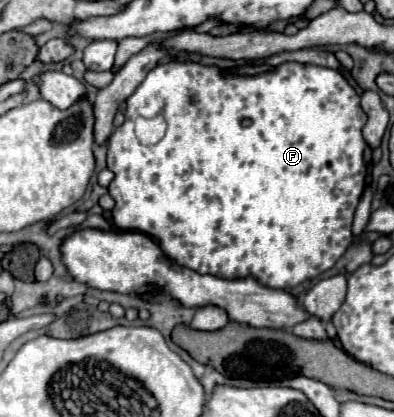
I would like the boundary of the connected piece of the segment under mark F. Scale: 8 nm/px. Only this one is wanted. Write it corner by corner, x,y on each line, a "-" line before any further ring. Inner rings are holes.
196,60
186,62
162,62
148,76
142,84
134,90
134,94
126,100
126,122
114,130
108,140
108,168
116,174
112,184
108,186
110,196
116,200
112,210
114,224
122,230
136,230
144,232
154,238
168,258
176,260
180,266
196,270
198,274
212,274
226,280
236,278
256,278
262,286
268,288
292,288
304,280
314,280
326,274
348,250
352,244
352,218
360,196
364,192
364,150
366,142
362,138
362,128
366,122
366,114
360,108
360,96
348,84
348,80
332,68
314,66
314,64
300,64
300,62
284,62
274,66
262,74
234,74
222,70
218,66
204,66
-
162,114
166,120
166,134
156,146
142,146
134,136
134,120
136,116
156,116
-
240,120
250,120
250,126
242,126

